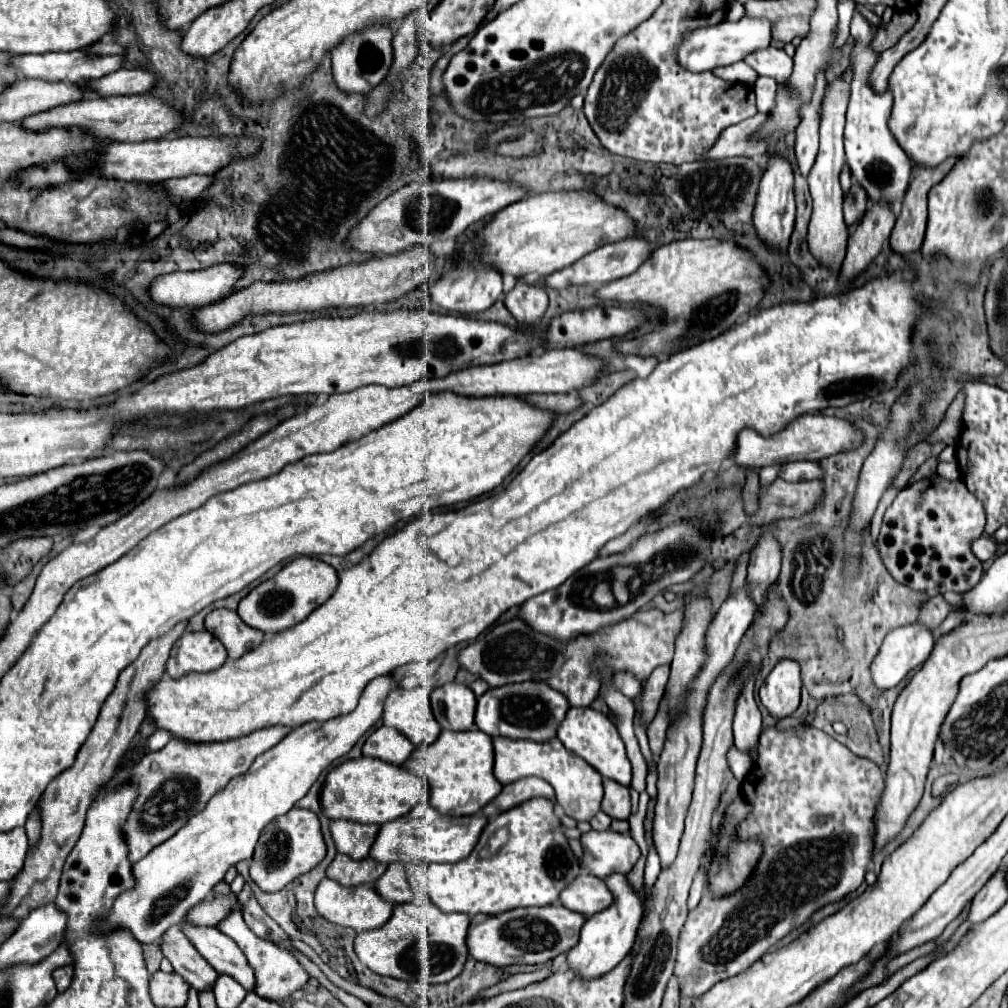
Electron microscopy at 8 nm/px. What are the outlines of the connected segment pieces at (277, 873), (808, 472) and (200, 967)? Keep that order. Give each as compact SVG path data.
M290 809L290 813L274 819L266 829L262 829L254 857L250 861L252 881L266 893L276 893L284 889L298 875L314 869L326 855L326 843L320 831L320 821L316 813L308 809Z
M794 461L780 467L778 477L784 481L806 481L806 479L822 479L822 467L818 461Z
M170 927L160 941L160 947L174 971L182 975L198 993L214 989L218 973L206 963L206 959L200 957L180 927Z

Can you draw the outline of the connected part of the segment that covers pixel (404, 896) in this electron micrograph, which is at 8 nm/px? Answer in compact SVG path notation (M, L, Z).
M392 863L374 887L390 903L406 903L414 899L414 891L406 879L406 869L402 863Z

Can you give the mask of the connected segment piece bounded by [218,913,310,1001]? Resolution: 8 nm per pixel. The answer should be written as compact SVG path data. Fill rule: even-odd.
M230 913L220 925L218 929L228 935L230 939L236 941L236 945L244 951L250 967L254 969L256 973L256 989L254 993L258 993L260 997L264 999L270 999L270 1001L280 1001L282 997L288 997L290 993L298 991L304 983L308 983L310 979L310 973L306 973L306 969L298 963L298 959L288 951L288 949L282 949L278 945L274 945L272 941L266 941L266 939L260 939L252 929L248 929L248 925L244 923L242 919L242 913Z

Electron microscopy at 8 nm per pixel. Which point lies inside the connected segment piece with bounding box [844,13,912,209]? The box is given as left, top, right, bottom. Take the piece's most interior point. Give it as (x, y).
(878, 163)

